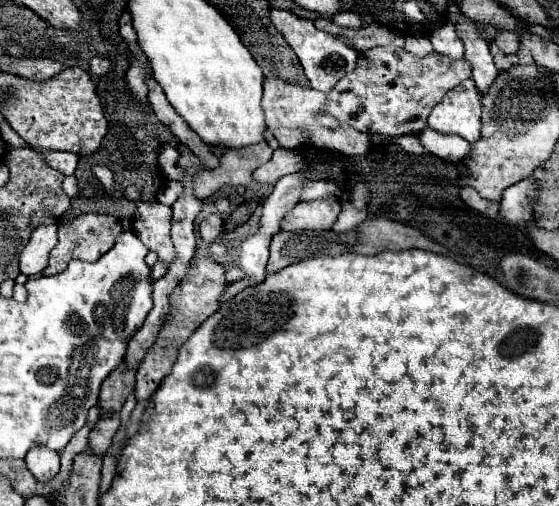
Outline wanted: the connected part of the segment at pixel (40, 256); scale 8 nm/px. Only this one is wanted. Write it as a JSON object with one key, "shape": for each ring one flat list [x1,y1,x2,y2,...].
{"shape":[[39,226,33,230,27,246,19,256,21,274,33,276,41,274,47,266,47,256,57,244,57,226]]}

